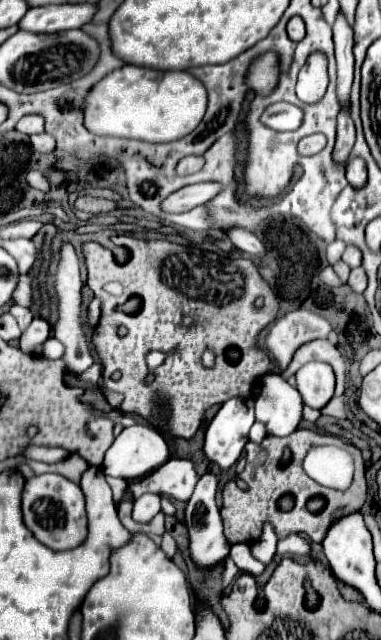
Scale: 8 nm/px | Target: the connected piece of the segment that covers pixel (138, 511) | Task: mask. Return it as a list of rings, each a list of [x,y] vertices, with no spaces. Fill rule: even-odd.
[[[148,493],[148,495],[142,495],[136,503],[134,501],[132,515],[138,523],[150,523],[156,513],[160,513],[160,495]]]

